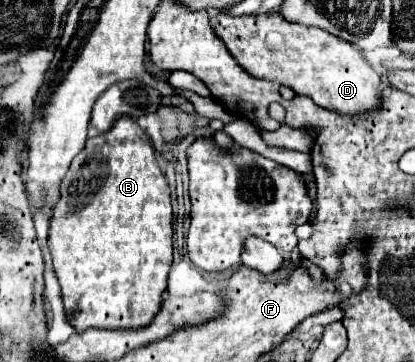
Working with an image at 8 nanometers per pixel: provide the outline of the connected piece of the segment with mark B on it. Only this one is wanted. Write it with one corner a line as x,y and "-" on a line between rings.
120,117
108,133
86,141
86,147
76,155
76,161
72,161
64,175
60,201
52,213
48,233
48,249
62,287
64,309
72,313
72,321
68,323
76,333
84,333
90,327
140,329
152,323
152,317
160,311
172,265
172,219
166,177
156,161
154,147
136,119

